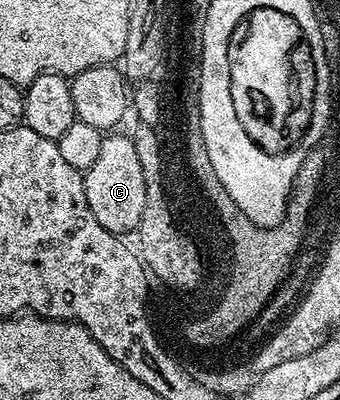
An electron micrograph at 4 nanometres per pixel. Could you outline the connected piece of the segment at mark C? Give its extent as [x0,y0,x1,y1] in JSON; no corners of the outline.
[83,134,146,234]

